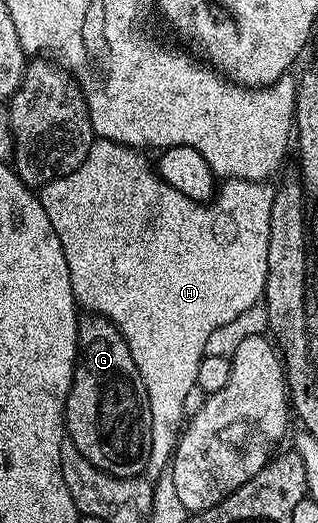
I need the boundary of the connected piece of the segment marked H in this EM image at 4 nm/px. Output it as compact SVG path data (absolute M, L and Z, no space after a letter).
M96 137L92 141L90 150L88 150L81 166L43 185L39 190L38 197L45 209L45 214L48 215L49 222L52 223L53 230L57 233L57 238L61 241L62 249L65 250L70 282L78 305L86 311L106 316L107 319L113 321L118 329L121 330L121 334L129 346L133 362L137 363L138 373L141 374L141 382L145 383L150 410L150 446L148 448L145 474L149 480L154 482L166 473L174 455L185 420L183 401L189 389L196 384L195 368L203 361L205 342L209 342L209 334L213 334L213 330L217 330L231 322L233 318L237 318L237 314L241 314L255 303L262 301L265 282L267 281L269 218L271 217L271 207L275 198L275 188L267 182L259 183L257 181L227 178L218 185L215 195L210 200L206 202L190 200L185 198L185 194L173 190L173 186L169 186L166 182L159 179L158 173L154 170L152 163L150 166L145 155L147 154L144 151L132 146Z

